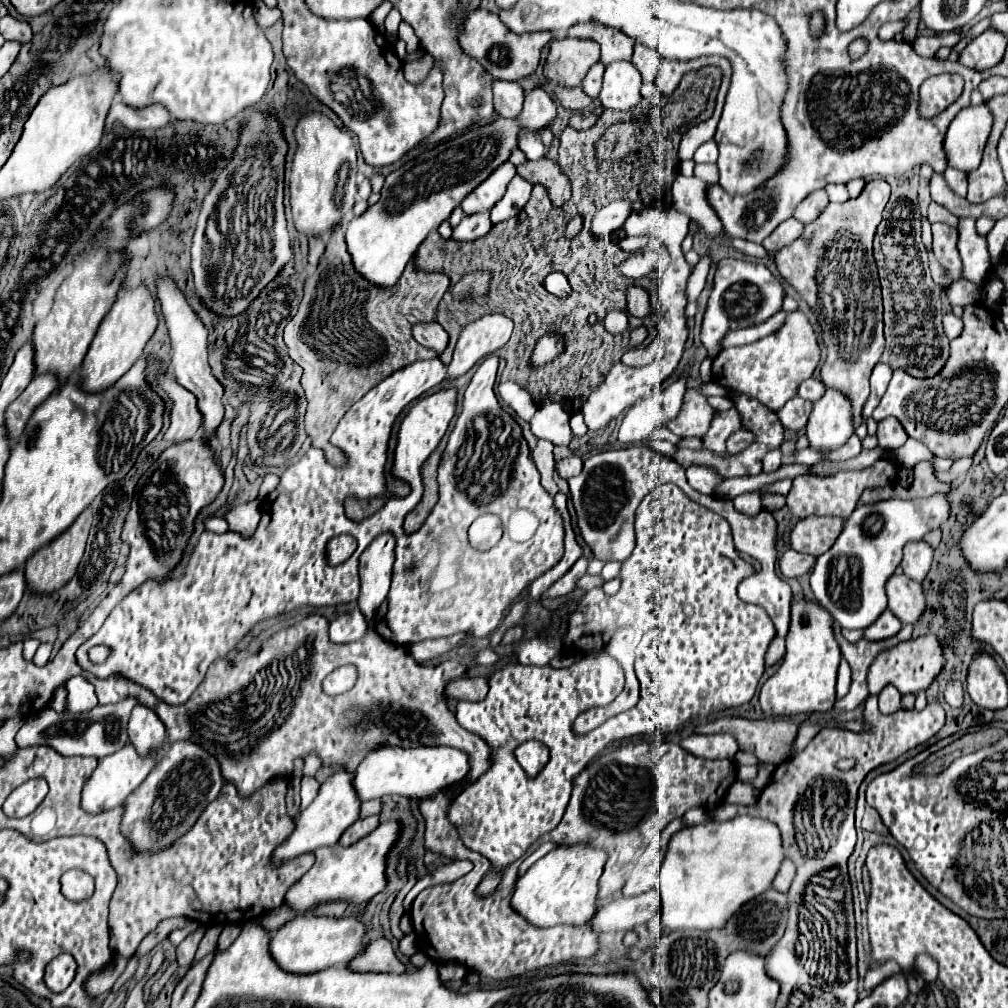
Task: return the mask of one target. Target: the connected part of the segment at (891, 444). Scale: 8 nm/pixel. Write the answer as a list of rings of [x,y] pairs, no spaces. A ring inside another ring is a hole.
[[[885,418],[883,422],[879,422],[877,440],[885,452],[895,452],[897,448],[901,448],[907,442],[907,434],[901,428],[901,424],[897,422],[897,418]]]

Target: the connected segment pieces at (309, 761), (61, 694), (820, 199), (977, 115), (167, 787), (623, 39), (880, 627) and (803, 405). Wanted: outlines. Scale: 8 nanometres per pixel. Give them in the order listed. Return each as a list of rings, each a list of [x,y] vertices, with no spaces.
[[[313,752],[309,756],[305,756],[305,768],[303,768],[303,776],[315,776],[315,772],[321,768],[321,758]]]
[[[61,686],[61,690],[57,690],[57,694],[53,694],[53,702],[49,702],[49,708],[53,708],[55,712],[65,712],[65,698],[67,698],[67,690],[65,686]]]
[[[815,190],[813,194],[809,194],[809,196],[795,208],[793,216],[795,216],[799,222],[803,222],[803,224],[813,222],[813,220],[821,214],[821,210],[827,206],[827,202],[829,202],[827,192],[825,192],[825,190]]]
[[[969,106],[961,110],[951,122],[945,138],[945,152],[949,166],[971,172],[979,166],[985,142],[993,128],[993,114],[989,106]]]
[[[189,740],[169,744],[167,752],[161,756],[145,782],[141,782],[141,786],[129,794],[121,820],[123,836],[127,836],[139,852],[157,852],[167,848],[171,842],[183,836],[205,806],[217,798],[223,782],[219,762],[207,750]]]
[[[577,24],[565,32],[569,38],[581,38],[581,40],[593,40],[601,46],[601,60],[605,66],[617,60],[631,60],[635,40],[625,36],[619,30],[613,28],[599,28],[593,24]]]
[[[885,610],[881,614],[881,618],[877,618],[877,622],[873,622],[873,626],[863,630],[863,638],[877,642],[877,640],[885,640],[885,638],[895,636],[897,632],[899,632],[899,620],[889,610]]]
[[[795,396],[781,410],[777,410],[775,414],[777,414],[783,428],[797,432],[797,430],[805,428],[805,422],[807,422],[807,418],[811,414],[811,402]]]

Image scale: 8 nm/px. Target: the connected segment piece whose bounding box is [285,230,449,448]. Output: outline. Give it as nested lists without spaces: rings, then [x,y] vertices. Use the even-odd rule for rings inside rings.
[[[343,230],[331,234],[317,270],[305,282],[301,306],[285,326],[289,356],[303,368],[301,386],[309,402],[305,430],[315,448],[329,444],[339,418],[373,386],[417,360],[437,356],[413,340],[411,328],[417,322],[435,320],[435,308],[447,288],[449,278],[445,274],[425,272],[412,259],[397,286],[373,286],[353,268]]]

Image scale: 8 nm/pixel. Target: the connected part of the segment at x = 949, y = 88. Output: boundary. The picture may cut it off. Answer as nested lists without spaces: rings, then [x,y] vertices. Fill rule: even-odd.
[[[942,74],[927,78],[919,88],[919,114],[921,118],[933,118],[951,106],[964,88],[964,80],[958,74]]]

